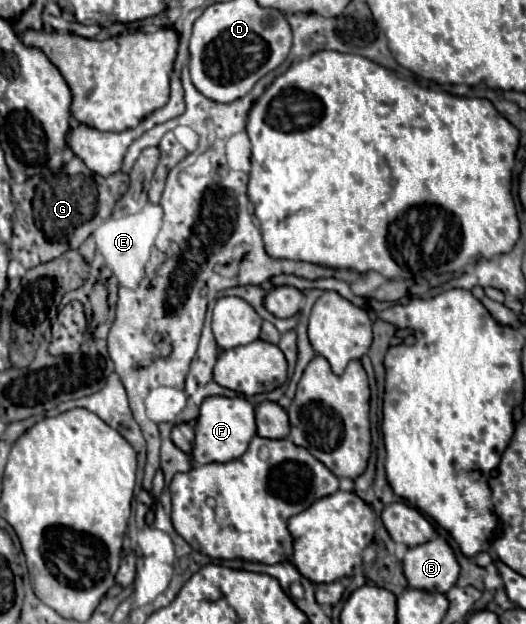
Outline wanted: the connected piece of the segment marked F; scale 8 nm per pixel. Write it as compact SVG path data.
M244 397L204 399L194 431L196 431L196 441L192 449L192 461L196 461L198 465L228 463L232 459L238 459L248 449L250 439L256 435L254 405L248 403Z

